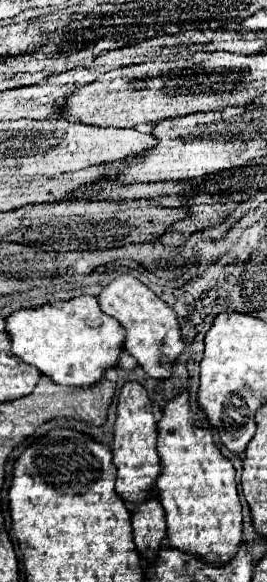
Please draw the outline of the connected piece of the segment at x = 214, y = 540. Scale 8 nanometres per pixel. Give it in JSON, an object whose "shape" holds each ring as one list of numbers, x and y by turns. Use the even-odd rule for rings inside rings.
{"shape":[[183,393,167,403,159,421,157,451,163,473,157,479,157,493,165,509,167,539,173,549,195,557,201,555,211,565,225,565,237,555,243,541,235,469,213,443,213,431,195,427,191,415,189,397]]}

